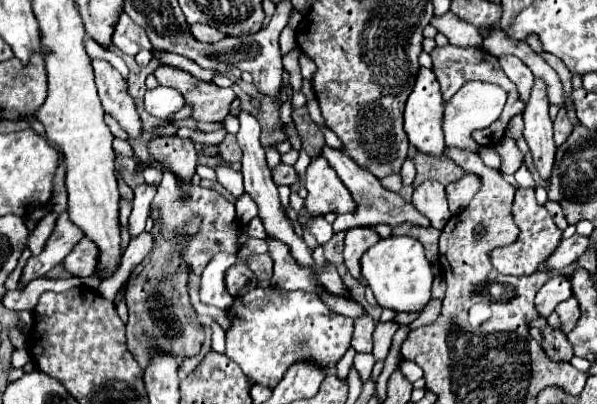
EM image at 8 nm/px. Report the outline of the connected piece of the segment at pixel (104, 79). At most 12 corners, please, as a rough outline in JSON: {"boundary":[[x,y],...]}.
{"boundary":[[106,60],[92,68],[104,112],[130,138],[142,124],[126,80]]}

